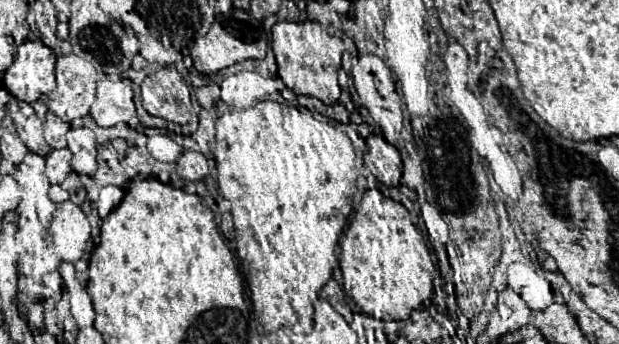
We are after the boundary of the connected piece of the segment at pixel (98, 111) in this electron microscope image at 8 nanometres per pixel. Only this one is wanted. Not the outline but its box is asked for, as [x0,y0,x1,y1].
[90,77,134,127]

